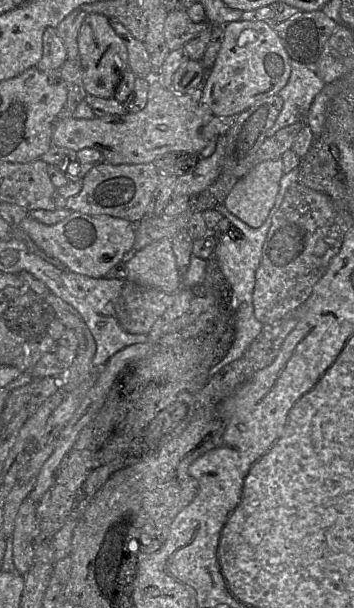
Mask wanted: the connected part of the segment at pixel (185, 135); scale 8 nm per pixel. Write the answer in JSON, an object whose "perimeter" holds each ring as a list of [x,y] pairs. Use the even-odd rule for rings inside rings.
{"perimeter":[[[156,71],[147,80],[148,101],[142,110],[93,119],[57,118],[53,124],[52,144],[72,151],[95,148],[102,153],[104,162],[113,165],[150,163],[172,151],[199,154],[210,142],[202,136],[201,129],[214,117],[208,105],[202,103],[203,89],[177,93],[159,83]]]}

